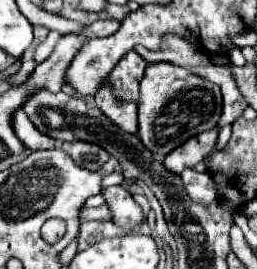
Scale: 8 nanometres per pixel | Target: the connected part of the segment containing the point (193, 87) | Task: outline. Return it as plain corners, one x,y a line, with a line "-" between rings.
168,62
150,64
146,68
146,74
140,82
138,138
152,154
168,156
188,138
216,128
220,114
222,114
222,94
216,84
202,80
192,72
188,72
186,68

